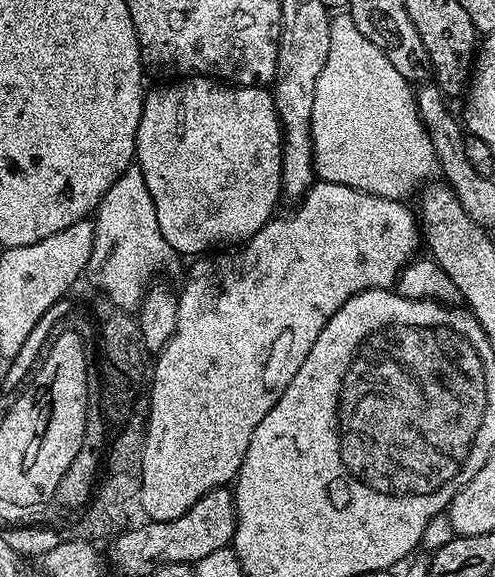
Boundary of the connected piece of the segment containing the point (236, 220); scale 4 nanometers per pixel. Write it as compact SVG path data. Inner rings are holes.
M184 76L165 82L165 86L151 87L145 93L134 159L154 200L158 228L177 255L200 256L213 248L227 247L227 242L243 244L273 221L276 201L282 198L280 153L284 137L272 91L262 86L225 84L211 76Z

